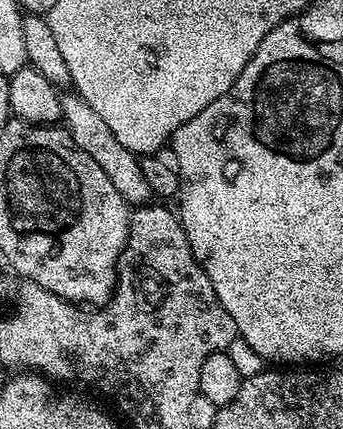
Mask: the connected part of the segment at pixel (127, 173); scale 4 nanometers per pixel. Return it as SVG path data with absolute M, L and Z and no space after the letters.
M74 91L67 92L61 96L63 111L61 121L69 131L73 143L77 143L77 147L81 147L81 151L85 151L85 155L90 155L103 168L105 175L109 175L113 187L117 187L121 199L125 199L128 206L138 207L148 204L152 200L153 194L139 166L139 157L129 152L125 147L121 147L121 142L117 140L117 135L113 135L110 127L105 124L105 119L101 119L101 115L97 115L97 111L93 111L93 107L89 107L89 103L85 103L83 97Z

